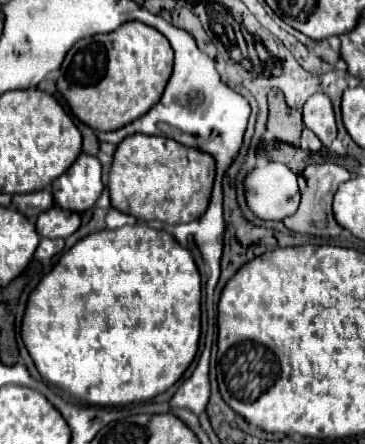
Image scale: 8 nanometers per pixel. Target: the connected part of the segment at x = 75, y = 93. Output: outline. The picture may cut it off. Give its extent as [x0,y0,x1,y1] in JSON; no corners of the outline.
[57,22,173,130]

